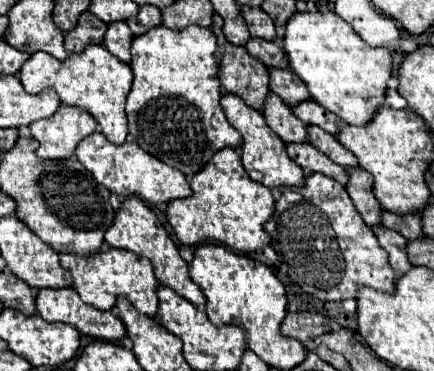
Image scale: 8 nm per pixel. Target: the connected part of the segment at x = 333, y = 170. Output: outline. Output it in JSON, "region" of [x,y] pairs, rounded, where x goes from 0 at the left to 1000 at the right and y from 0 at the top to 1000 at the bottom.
{"region":[[[659,388],[659,404],[668,415],[668,426],[700,453],[705,469],[719,464],[737,464],[747,474],[760,474],[765,485],[783,491],[788,501],[802,496],[802,464],[770,442],[756,420],[747,420],[737,404],[728,404],[719,388]]]}

